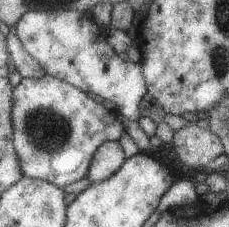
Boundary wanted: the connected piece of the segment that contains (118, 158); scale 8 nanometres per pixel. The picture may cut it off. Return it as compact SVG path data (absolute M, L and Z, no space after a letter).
M106 141L93 154L87 178L92 183L109 179L125 163L125 154L118 141Z

